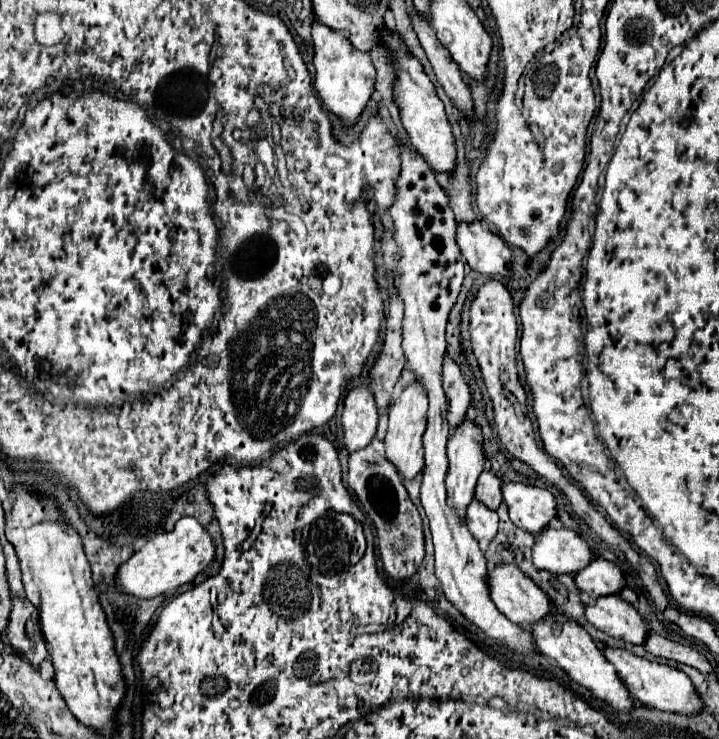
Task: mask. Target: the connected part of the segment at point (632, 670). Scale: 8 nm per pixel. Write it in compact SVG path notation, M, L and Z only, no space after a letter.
M605 646L603 656L615 666L617 676L623 680L623 684L631 692L631 698L635 698L639 704L653 706L653 708L667 710L667 712L675 712L675 714L697 714L701 710L699 694L695 692L691 680L683 672L679 672L663 662L635 656L633 652L629 652L625 648Z

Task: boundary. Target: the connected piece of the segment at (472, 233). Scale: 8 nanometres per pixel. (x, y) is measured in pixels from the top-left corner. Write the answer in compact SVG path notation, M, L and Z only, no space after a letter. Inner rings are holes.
M461 222L457 228L457 244L465 262L475 272L483 276L511 278L511 248L503 242L503 238L487 230L483 224Z

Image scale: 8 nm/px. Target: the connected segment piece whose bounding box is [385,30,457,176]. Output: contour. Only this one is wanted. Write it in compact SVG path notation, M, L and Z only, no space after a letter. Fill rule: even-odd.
M385 30L385 44L389 44L397 52L397 82L395 82L395 102L401 110L403 126L411 138L411 146L425 158L427 164L431 164L433 172L437 174L449 174L455 172L455 158L457 158L457 146L451 134L451 124L445 116L443 102L437 98L435 88L429 80L429 76L423 72L423 66L417 58L413 58L403 40L399 36L393 36L389 30Z

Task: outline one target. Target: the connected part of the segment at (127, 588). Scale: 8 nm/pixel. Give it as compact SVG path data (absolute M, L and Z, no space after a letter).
M185 516L175 524L171 532L151 538L141 550L137 550L131 556L131 560L119 568L117 584L119 590L133 594L137 598L155 598L191 582L213 560L215 560L215 546L211 534L195 518Z

